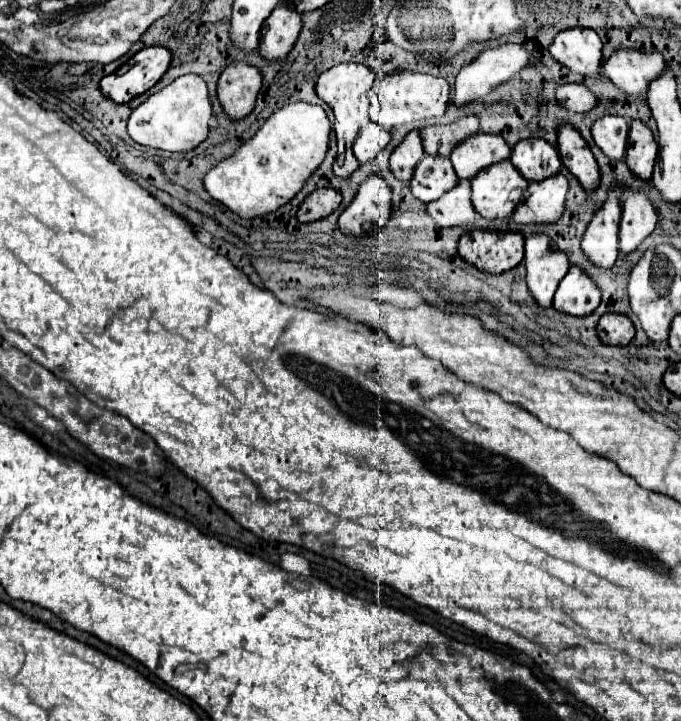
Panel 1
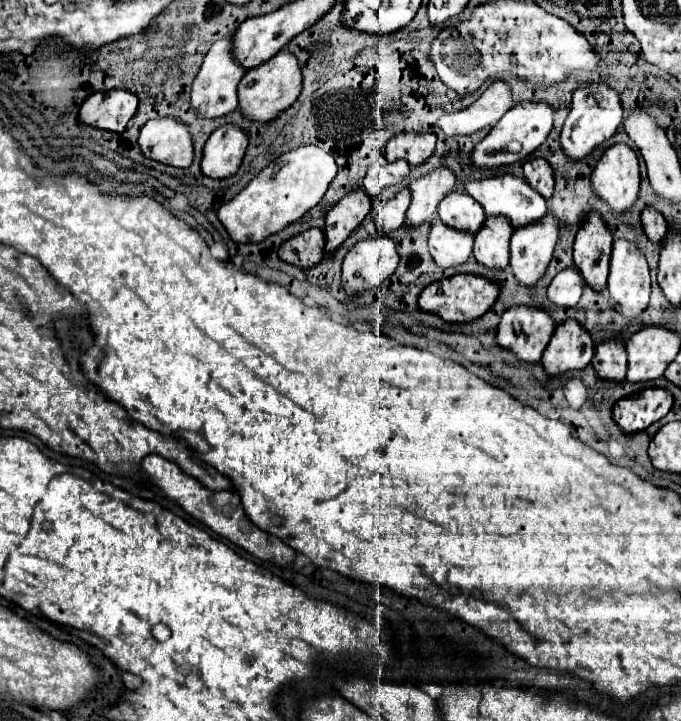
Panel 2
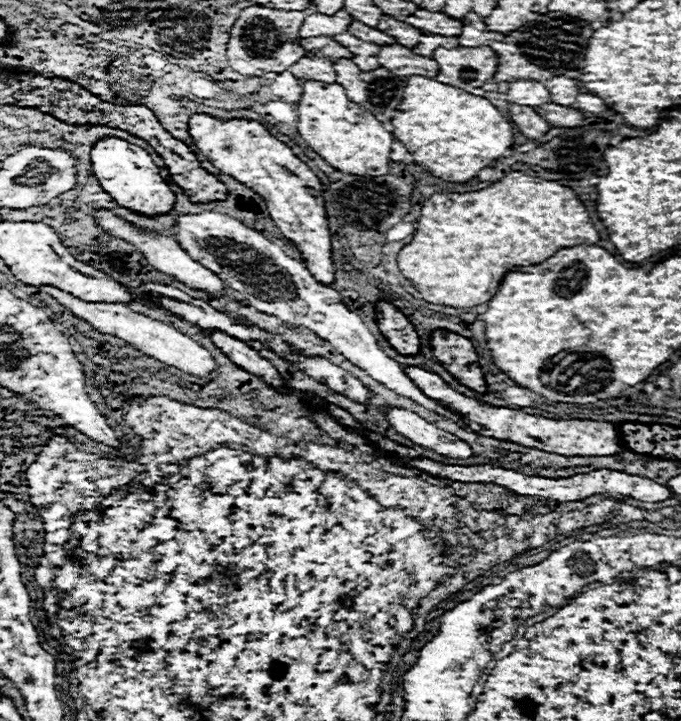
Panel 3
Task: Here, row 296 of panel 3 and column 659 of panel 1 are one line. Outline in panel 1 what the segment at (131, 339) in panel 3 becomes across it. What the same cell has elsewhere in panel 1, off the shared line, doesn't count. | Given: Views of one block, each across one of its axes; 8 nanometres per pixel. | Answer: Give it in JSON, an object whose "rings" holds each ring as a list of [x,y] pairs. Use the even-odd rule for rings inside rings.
{"rings":[[[616,50],[604,62],[604,74],[612,80],[612,84],[636,98],[646,98],[648,86],[664,72],[664,58],[662,54],[644,54],[640,50]]]}

